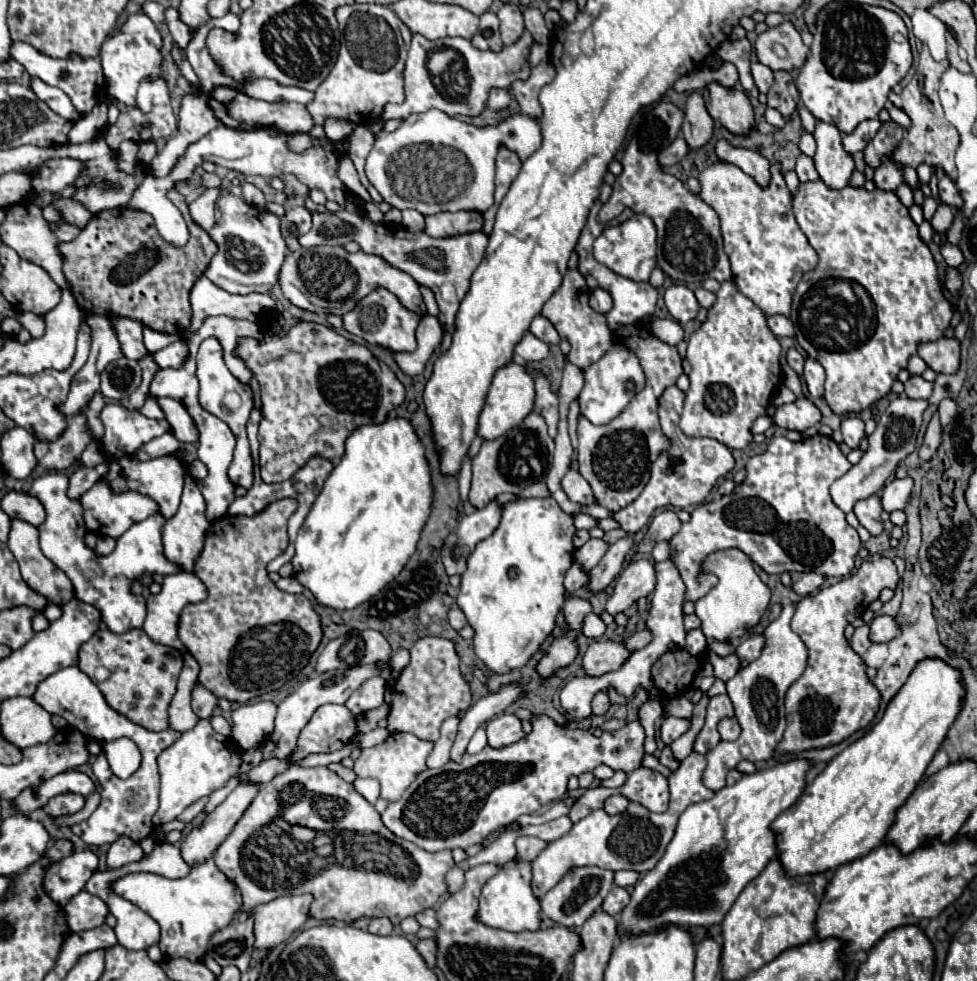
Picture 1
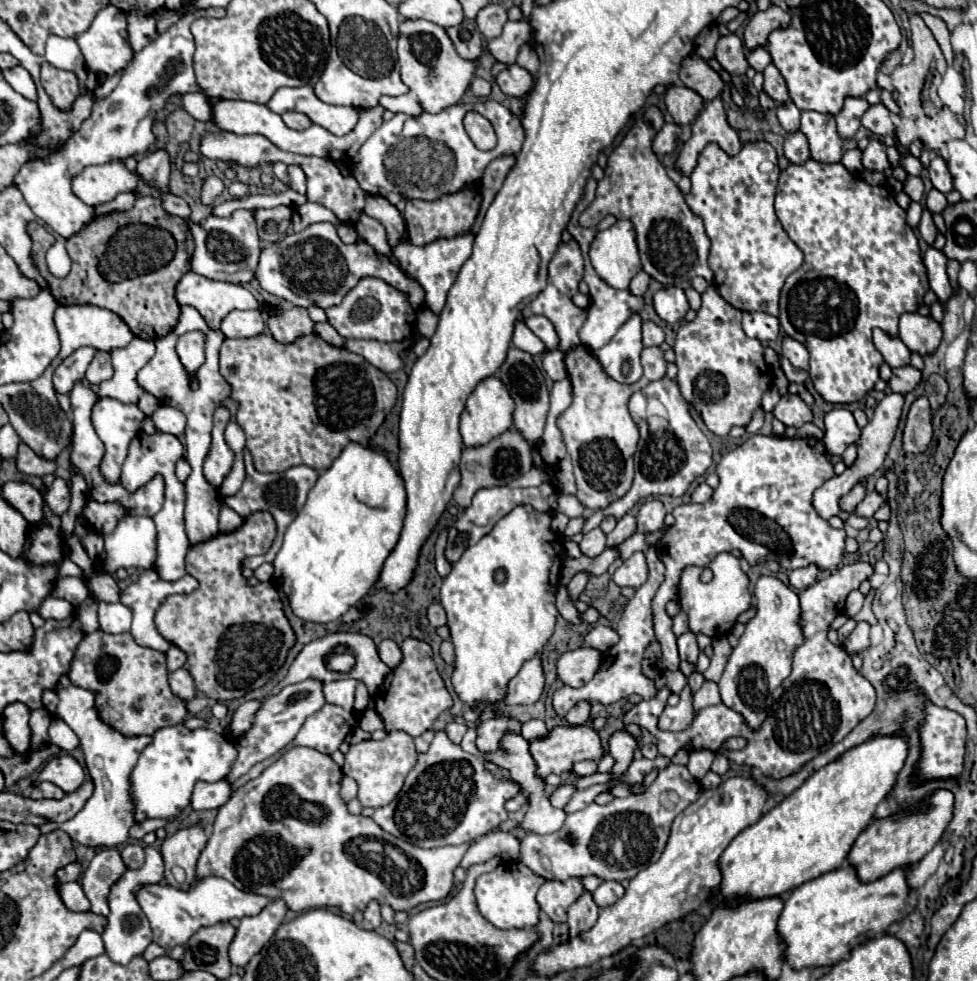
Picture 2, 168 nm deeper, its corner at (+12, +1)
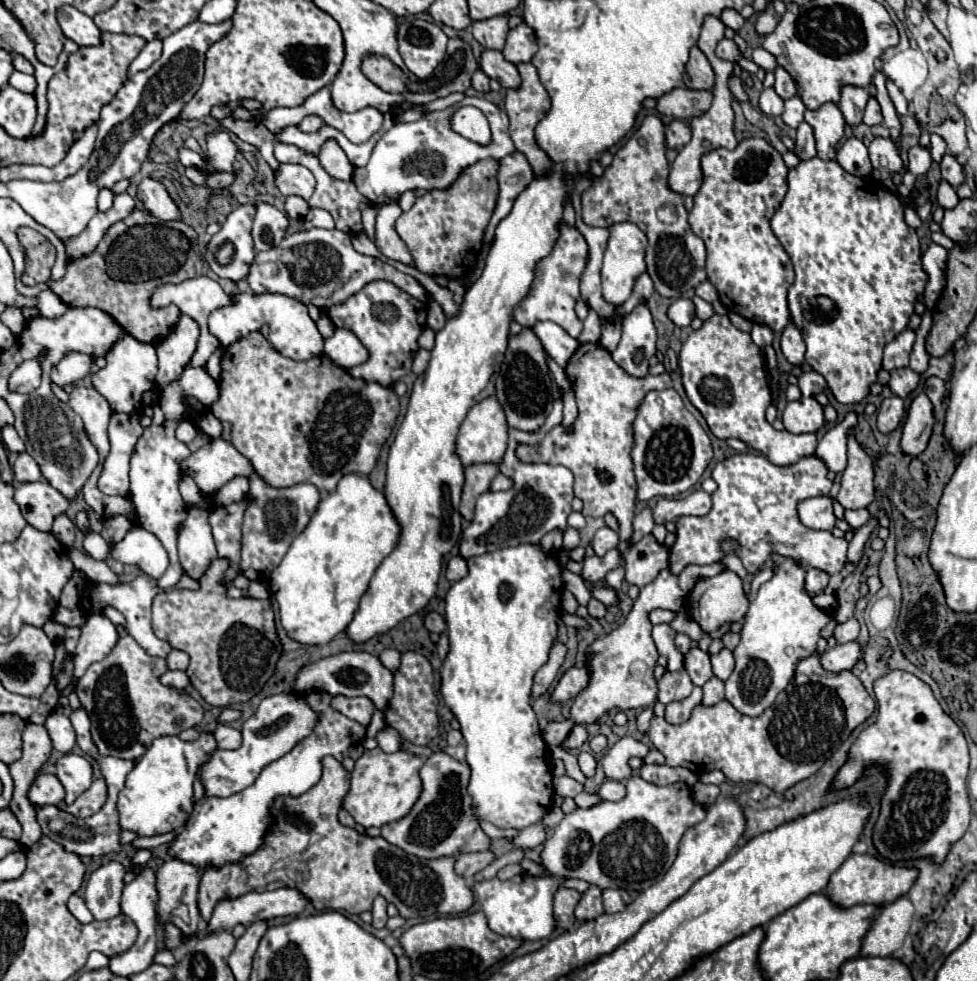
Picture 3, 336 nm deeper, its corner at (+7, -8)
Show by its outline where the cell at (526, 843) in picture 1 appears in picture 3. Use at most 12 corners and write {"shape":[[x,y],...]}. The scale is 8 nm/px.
{"shape":[[491,850],[461,854],[455,870],[471,878],[495,860]]}

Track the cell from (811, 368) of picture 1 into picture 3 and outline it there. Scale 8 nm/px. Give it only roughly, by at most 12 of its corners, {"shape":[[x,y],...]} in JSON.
{"shape":[[791,322],[783,330],[781,350],[791,366],[811,370],[805,342]]}

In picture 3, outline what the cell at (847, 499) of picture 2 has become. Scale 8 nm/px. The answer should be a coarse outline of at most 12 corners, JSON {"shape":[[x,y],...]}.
{"shape":[[849,430],[837,502],[867,508],[875,498],[873,460]]}

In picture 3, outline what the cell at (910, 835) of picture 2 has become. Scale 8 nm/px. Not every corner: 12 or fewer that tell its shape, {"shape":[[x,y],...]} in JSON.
{"shape":[[851,854],[831,876],[839,906],[885,906],[919,870]]}

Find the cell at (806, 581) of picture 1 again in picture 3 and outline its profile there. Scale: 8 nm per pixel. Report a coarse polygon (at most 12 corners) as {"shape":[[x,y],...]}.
{"shape":[[809,568],[805,590],[811,596],[823,592],[829,580],[827,572]]}

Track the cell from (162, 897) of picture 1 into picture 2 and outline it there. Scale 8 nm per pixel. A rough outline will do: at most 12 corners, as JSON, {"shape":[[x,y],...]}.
{"shape":[[220,877],[188,891],[144,885],[154,943],[184,945],[200,927],[260,913],[270,897]]}

